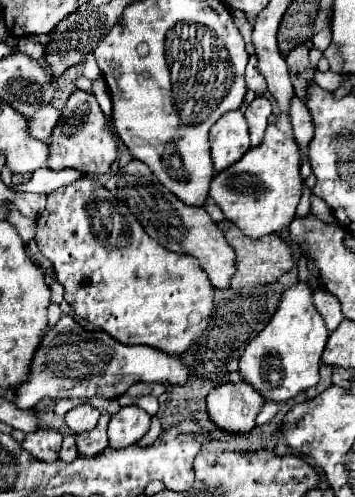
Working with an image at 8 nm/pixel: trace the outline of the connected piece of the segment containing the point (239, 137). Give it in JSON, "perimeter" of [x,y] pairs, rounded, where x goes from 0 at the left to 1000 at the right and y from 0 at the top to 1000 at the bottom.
{"perimeter":[[[648,223],[625,231],[592,260],[597,324],[608,344],[631,344],[687,316],[704,300],[699,247],[682,223]]]}

